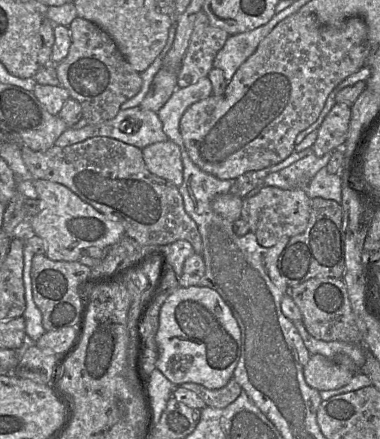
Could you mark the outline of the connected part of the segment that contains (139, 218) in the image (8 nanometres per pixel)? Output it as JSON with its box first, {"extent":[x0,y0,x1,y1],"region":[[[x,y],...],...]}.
{"extent":[21,136,202,255],"region":[[[97,136],[66,147],[54,145],[46,151],[33,151],[22,146],[21,154],[33,179],[66,186],[96,210],[120,221],[125,235],[139,244],[166,246],[186,240],[195,253],[202,255],[201,235],[197,224],[185,211],[178,187],[148,170],[142,149]]]}

